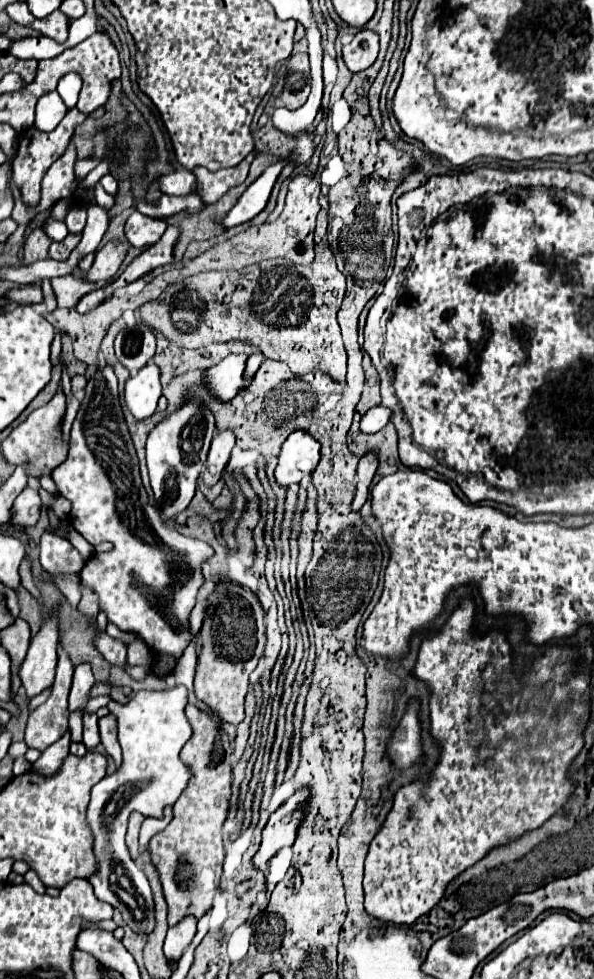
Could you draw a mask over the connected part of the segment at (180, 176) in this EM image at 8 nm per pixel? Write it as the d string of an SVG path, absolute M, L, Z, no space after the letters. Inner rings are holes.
M177 167L171 173L165 173L159 177L159 191L165 195L187 195L193 191L193 173Z

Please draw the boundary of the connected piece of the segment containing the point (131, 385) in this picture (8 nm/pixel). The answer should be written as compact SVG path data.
M149 361L125 383L125 403L133 417L139 421L151 417L157 409L161 391L163 387L159 381L159 367L153 361Z

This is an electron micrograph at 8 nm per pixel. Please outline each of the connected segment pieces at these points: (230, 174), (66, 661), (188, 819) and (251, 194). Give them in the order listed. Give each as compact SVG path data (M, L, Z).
M251 151L239 165L231 167L231 169L219 169L219 171L207 171L205 167L195 169L195 177L197 177L197 193L201 195L201 199L205 203L217 203L231 187L241 185L247 177L249 165L255 159L255 151Z
M61 645L57 647L57 657L57 675L51 687L51 695L29 715L25 729L27 747L33 747L37 751L45 751L67 733L67 693L71 689L74 667Z
M187 705L185 713L193 727L193 737L183 747L181 759L191 767L193 775L187 789L175 803L171 823L149 843L151 859L159 871L169 905L169 927L177 925L187 915L201 919L213 907L213 897L219 889L225 857L221 827L227 819L231 799L233 749L229 735L221 727L223 719L219 713L203 711L195 705Z
M293 151L289 153L287 159L279 159L277 163L271 163L247 189L245 193L237 199L237 203L227 213L224 219L221 220L221 225L225 228L232 228L245 221L251 221L255 215L259 215L271 195L271 189L281 173L281 169L287 165L287 161L291 161Z

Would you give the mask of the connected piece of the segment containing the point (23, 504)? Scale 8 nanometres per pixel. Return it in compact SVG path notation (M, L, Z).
M25 487L19 493L19 497L15 499L11 523L19 525L21 529L33 527L37 523L37 519L39 519L39 509L41 509L41 499L39 499L37 491L31 489L31 487Z

